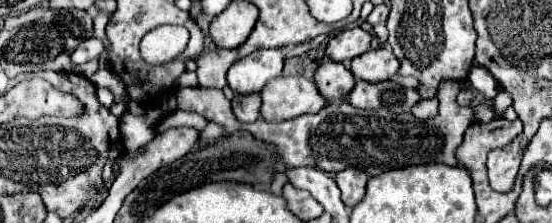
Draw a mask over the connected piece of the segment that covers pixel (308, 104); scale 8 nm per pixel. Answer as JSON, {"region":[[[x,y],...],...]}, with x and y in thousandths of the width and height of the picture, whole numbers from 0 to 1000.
{"region":[[[543,336],[486,363],[471,435],[471,525],[493,552],[533,534],[551,507],[576,507],[587,480],[587,435],[580,426],[572,372]]]}

